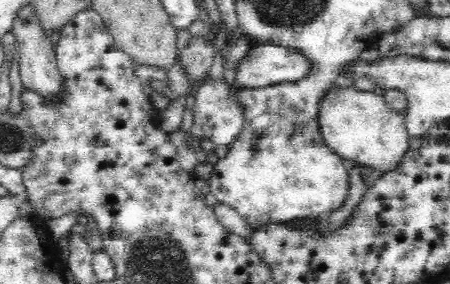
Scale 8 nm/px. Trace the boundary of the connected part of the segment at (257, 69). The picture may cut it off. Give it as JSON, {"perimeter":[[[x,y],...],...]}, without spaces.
{"perimeter":[[[257,44],[251,45],[248,52],[235,76],[235,86],[239,90],[299,82],[314,70],[313,62],[299,50]]]}

